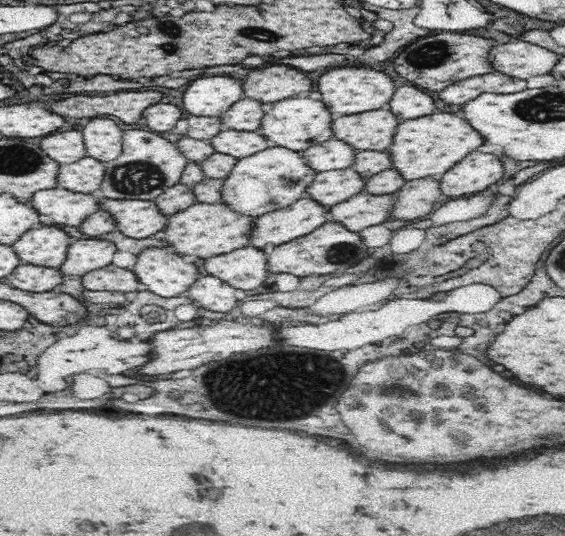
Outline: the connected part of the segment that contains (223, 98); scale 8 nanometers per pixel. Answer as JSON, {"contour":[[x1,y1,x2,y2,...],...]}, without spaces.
{"contour":[[233,74,193,80,184,91,182,100,191,115,222,116,244,96,243,78]]}

